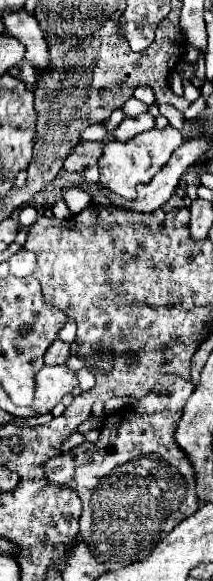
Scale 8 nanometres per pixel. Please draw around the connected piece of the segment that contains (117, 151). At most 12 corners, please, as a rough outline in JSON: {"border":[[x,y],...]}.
{"border":[[171,124],[99,158],[101,184],[125,200],[167,164],[183,134]]}

